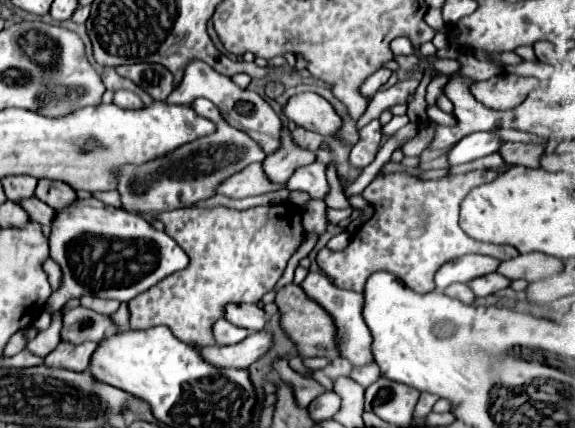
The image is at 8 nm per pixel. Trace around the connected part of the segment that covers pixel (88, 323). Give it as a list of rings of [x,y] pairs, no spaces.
[[[84,306],[64,310],[62,340],[72,344],[82,344],[88,340],[102,342],[110,330],[114,330],[114,322],[108,314],[100,314]]]

